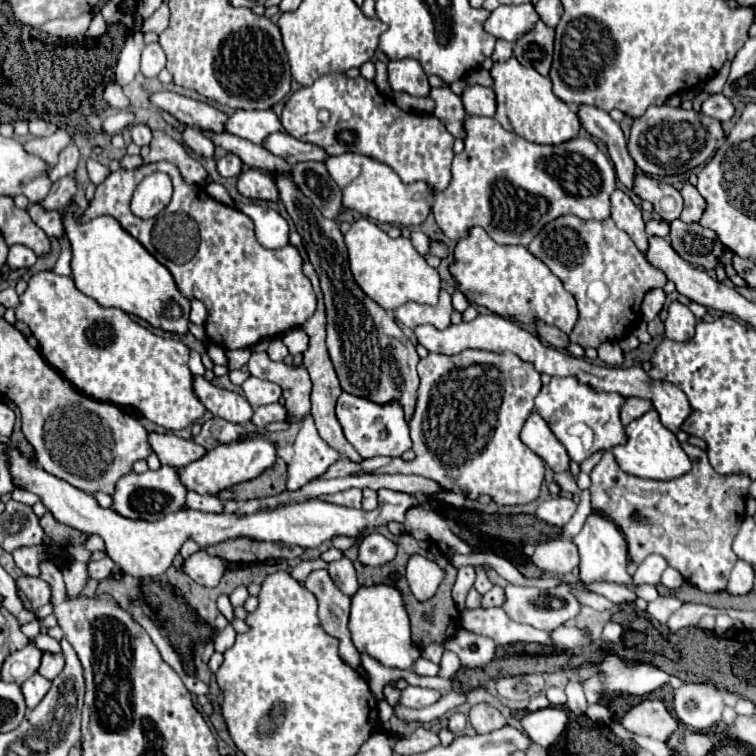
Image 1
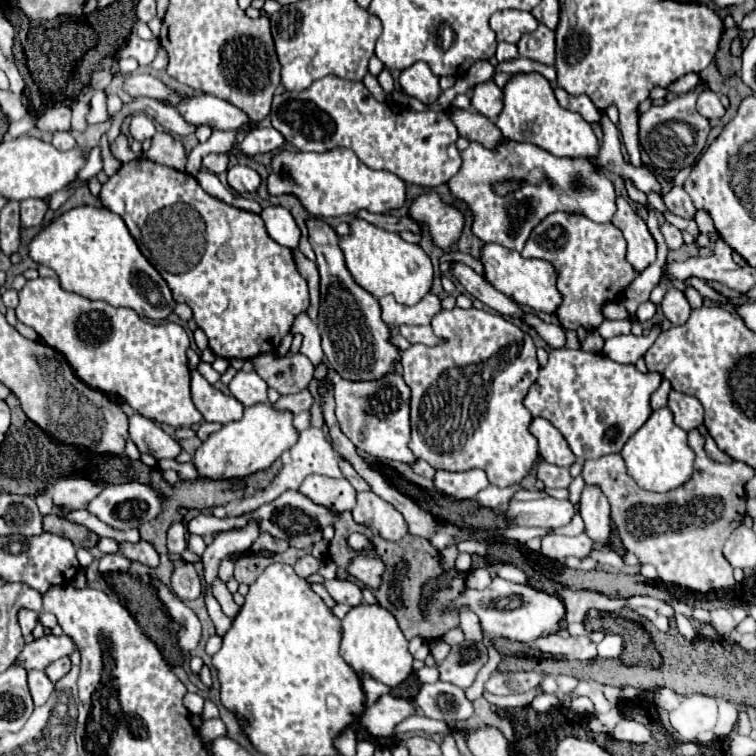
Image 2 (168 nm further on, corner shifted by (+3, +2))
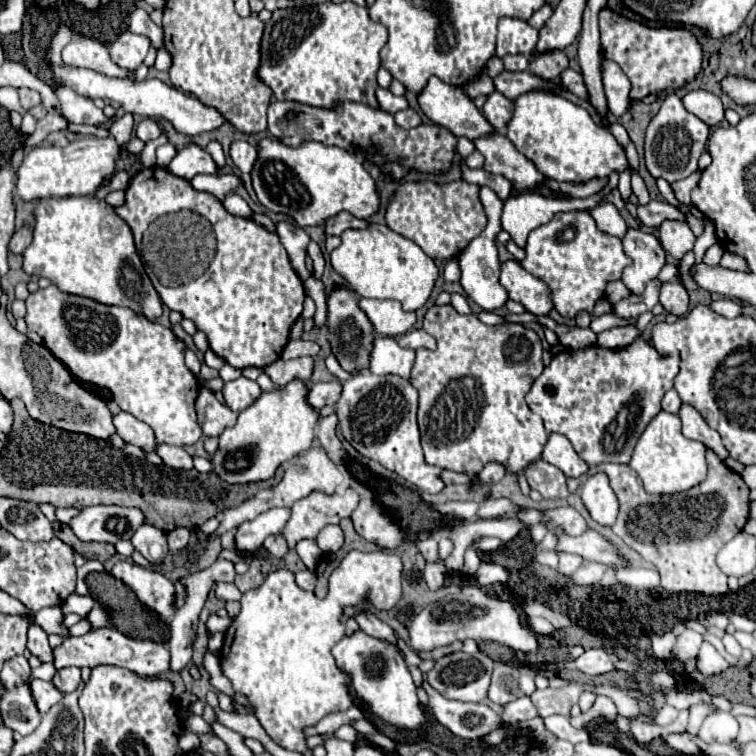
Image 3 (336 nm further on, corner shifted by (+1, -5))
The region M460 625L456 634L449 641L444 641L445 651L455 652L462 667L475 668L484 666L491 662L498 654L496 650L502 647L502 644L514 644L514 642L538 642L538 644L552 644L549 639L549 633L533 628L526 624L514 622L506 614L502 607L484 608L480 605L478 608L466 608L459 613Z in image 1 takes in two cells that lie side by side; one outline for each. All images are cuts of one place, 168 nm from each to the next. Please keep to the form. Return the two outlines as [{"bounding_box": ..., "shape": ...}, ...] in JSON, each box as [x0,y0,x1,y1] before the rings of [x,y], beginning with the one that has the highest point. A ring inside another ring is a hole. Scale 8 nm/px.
[{"bounding_box":[459,607,552,647],"shape":[[[502,607],[466,608],[459,613],[463,629],[492,638],[498,647],[514,642],[538,642],[552,644],[549,633],[526,624],[514,622]]]},{"bounding_box":[443,627,499,668],"shape":[[[462,627],[457,629],[453,638],[444,641],[443,646],[445,651],[455,652],[460,657],[462,667],[465,668],[475,668],[488,664],[498,654],[496,650],[499,650],[492,638],[479,636]]]}]

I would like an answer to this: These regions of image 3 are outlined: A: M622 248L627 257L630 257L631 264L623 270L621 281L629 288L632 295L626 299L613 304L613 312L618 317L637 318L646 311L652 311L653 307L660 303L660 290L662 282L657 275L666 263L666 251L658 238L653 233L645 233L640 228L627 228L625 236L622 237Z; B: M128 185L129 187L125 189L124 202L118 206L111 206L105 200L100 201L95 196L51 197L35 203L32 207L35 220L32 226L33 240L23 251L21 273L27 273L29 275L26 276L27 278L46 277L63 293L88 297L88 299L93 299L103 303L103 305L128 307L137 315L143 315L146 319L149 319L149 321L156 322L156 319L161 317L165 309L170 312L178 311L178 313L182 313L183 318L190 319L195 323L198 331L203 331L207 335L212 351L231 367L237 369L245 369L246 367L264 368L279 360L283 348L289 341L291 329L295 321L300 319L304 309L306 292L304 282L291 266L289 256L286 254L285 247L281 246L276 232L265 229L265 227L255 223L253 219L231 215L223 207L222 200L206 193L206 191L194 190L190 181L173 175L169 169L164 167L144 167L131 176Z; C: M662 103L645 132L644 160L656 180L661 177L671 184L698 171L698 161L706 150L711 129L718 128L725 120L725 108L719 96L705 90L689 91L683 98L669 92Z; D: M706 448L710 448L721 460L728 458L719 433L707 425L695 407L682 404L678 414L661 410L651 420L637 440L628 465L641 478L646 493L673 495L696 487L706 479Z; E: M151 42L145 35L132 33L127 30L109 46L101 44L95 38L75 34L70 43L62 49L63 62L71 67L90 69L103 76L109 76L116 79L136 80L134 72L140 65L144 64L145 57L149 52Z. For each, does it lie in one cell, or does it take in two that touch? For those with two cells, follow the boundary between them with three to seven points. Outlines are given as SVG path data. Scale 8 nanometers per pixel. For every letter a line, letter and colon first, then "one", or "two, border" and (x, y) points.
A: two, border (656, 278), (654, 277), (641, 292), (632, 294)
B: two, border (114, 206), (114, 212), (130, 228), (143, 268), (165, 308)
C: two, border (682, 98), (682, 104), (711, 128)
D: two, border (678, 414), (682, 433), (688, 438), (699, 440), (706, 447)
E: two, border (108, 46), (109, 56), (119, 66), (133, 72)

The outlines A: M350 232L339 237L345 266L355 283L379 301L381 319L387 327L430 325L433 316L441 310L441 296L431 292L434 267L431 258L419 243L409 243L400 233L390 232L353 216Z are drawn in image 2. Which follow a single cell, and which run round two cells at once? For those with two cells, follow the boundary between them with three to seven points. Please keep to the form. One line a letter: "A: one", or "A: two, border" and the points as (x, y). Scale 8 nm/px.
A: two, border (430, 292), (412, 305), (399, 303), (390, 294), (383, 295), (378, 299)

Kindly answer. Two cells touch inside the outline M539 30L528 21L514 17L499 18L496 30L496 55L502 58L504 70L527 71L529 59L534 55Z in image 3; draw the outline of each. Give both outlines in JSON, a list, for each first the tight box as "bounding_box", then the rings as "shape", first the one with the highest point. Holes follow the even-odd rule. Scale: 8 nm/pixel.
[{"bounding_box":[496,17,539,60],"shape":[[[514,17],[499,18],[496,30],[496,55],[503,58],[507,54],[524,55],[527,60],[534,55],[534,46],[538,43],[539,30],[531,27],[528,21]]]},{"bounding_box":[502,54,529,72],"shape":[[[507,54],[502,58],[504,63],[504,70],[517,72],[517,71],[527,71],[529,66],[529,61],[524,55],[520,54]]]}]

